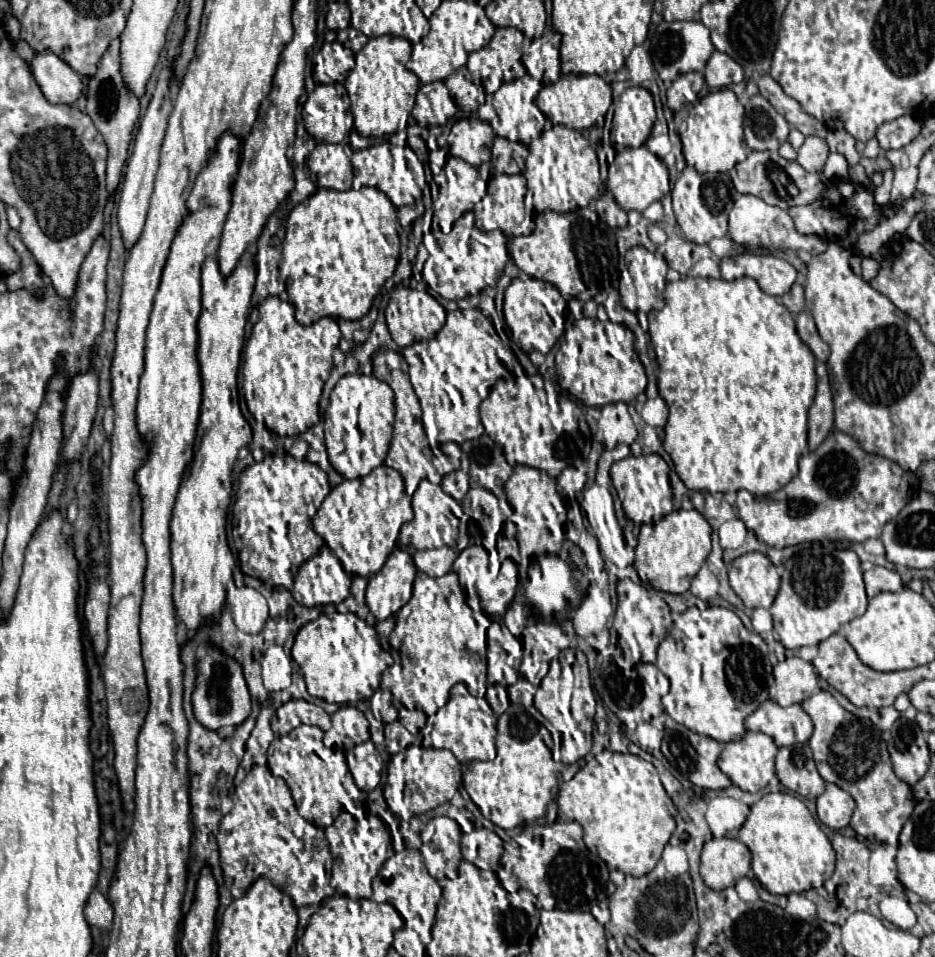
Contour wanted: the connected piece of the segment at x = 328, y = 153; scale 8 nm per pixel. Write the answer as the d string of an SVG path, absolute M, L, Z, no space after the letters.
M321 143L311 151L307 167L319 187L347 191L351 189L351 179L353 179L351 155L353 149L347 143L337 143L337 145Z

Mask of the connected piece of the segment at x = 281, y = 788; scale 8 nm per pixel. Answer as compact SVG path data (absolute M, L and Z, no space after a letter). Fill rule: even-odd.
M253 767L241 785L233 793L233 809L223 817L217 835L221 851L221 869L225 877L225 887L235 899L243 897L245 891L257 877L267 877L275 887L289 893L297 907L307 903L321 903L325 897L333 895L329 887L333 857L323 829L307 823L293 803L291 791L281 777L273 777L267 767ZM255 857L253 871L247 875L245 859Z

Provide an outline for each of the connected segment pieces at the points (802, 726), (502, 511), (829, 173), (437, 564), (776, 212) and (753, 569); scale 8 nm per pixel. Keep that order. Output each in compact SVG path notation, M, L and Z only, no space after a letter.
M767 699L745 719L745 729L761 731L773 737L777 747L787 747L793 743L805 743L813 733L813 721L797 703L781 707Z
M481 487L471 488L467 496L471 502L471 518L478 523L482 531L482 545L489 555L489 569L498 572L506 556L498 554L497 538L504 522L512 515L512 508L506 500L502 502L501 508L499 499Z
M829 153L823 175L825 175L829 181L841 183L841 181L847 181L847 179L849 179L847 169L849 169L849 165L847 165L845 155L841 155L841 153Z
M441 547L441 549L429 549L429 551L415 551L413 561L419 571L427 573L429 577L443 577L445 573L451 571L455 553L451 547Z
M739 195L733 203L733 209L729 211L729 237L735 243L741 245L753 245L753 247L767 247L767 249L781 249L781 251L809 251L813 253L823 253L827 249L827 245L815 237L815 235L801 235L795 229L793 219L789 217L787 211L775 207L775 205L767 205L763 199L755 197L755 195Z
M753 551L731 563L729 585L745 607L769 609L779 591L779 573L767 555Z

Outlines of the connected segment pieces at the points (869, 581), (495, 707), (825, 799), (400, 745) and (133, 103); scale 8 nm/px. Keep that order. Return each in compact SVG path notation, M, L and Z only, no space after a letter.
M873 567L865 571L865 587L867 587L867 597L873 599L877 593L883 593L883 591L901 591L903 581L899 573L893 569Z
M489 685L485 698L496 717L502 715L510 705L507 689L500 685Z
M827 783L825 793L817 797L817 817L823 825L839 831L849 825L855 809L853 797L839 789L835 783Z
M399 720L385 725L384 736L386 749L390 754L404 751L416 740L416 737L413 736Z
M115 39L109 47L109 51L103 55L99 71L95 73L95 77L89 79L89 93L87 93L87 115L91 117L93 125L99 129L99 133L103 135L109 155L107 155L107 195L111 199L111 195L115 193L119 181L121 181L121 173L123 173L123 165L127 161L127 149L129 149L129 141L133 137L133 127L139 119L139 99L133 97L129 93L129 89L123 85L121 81L121 69L119 69L119 39Z

